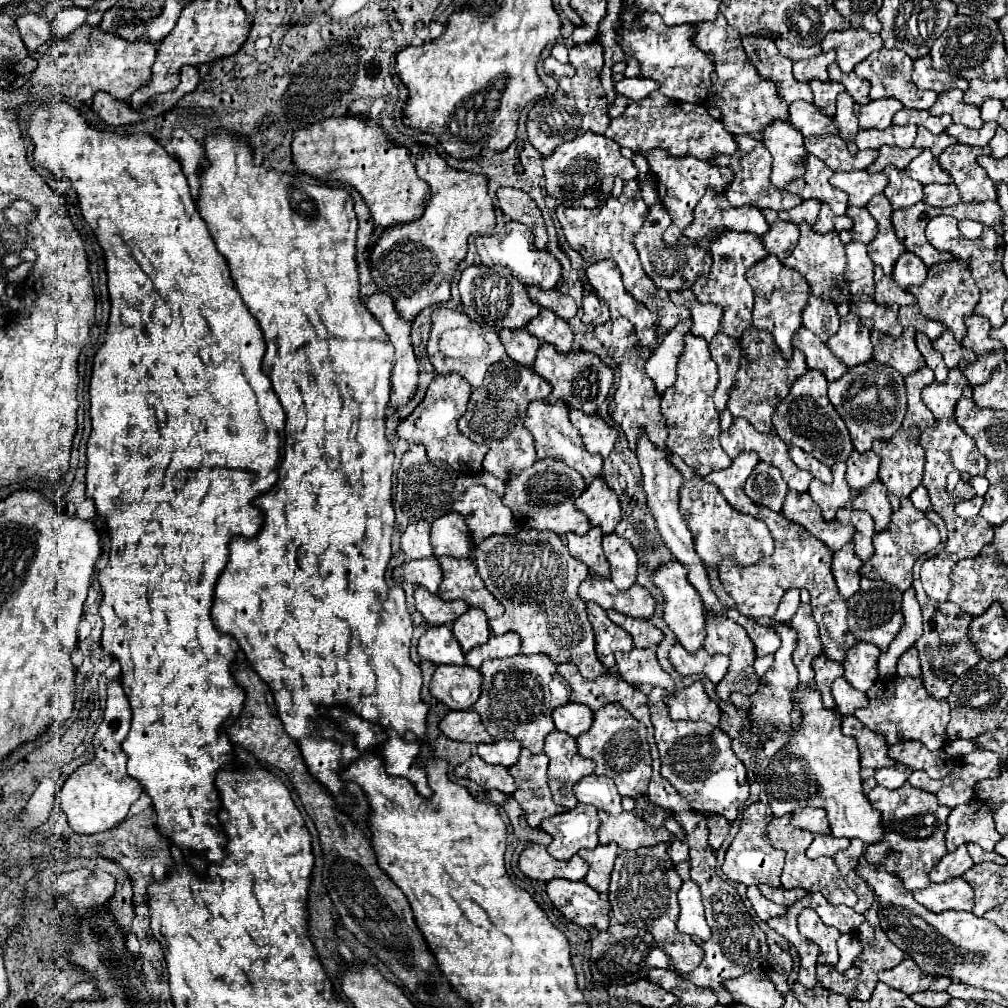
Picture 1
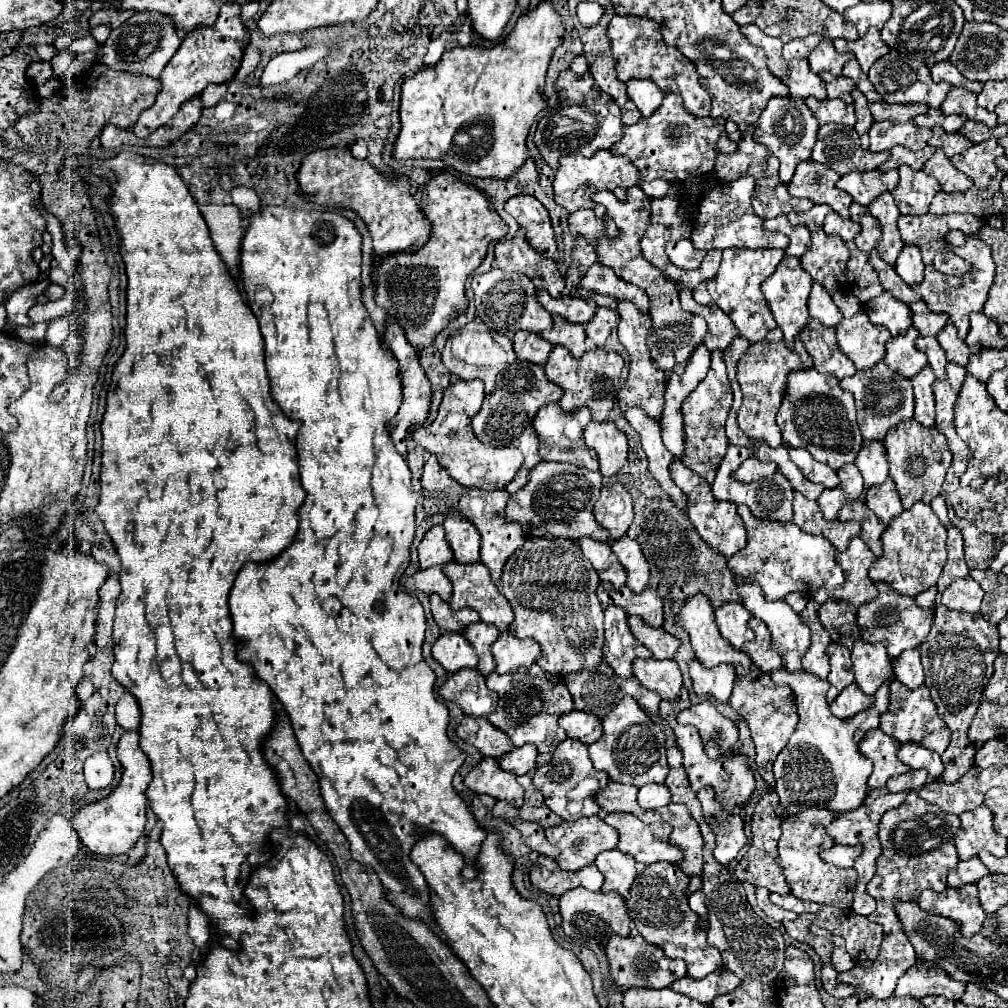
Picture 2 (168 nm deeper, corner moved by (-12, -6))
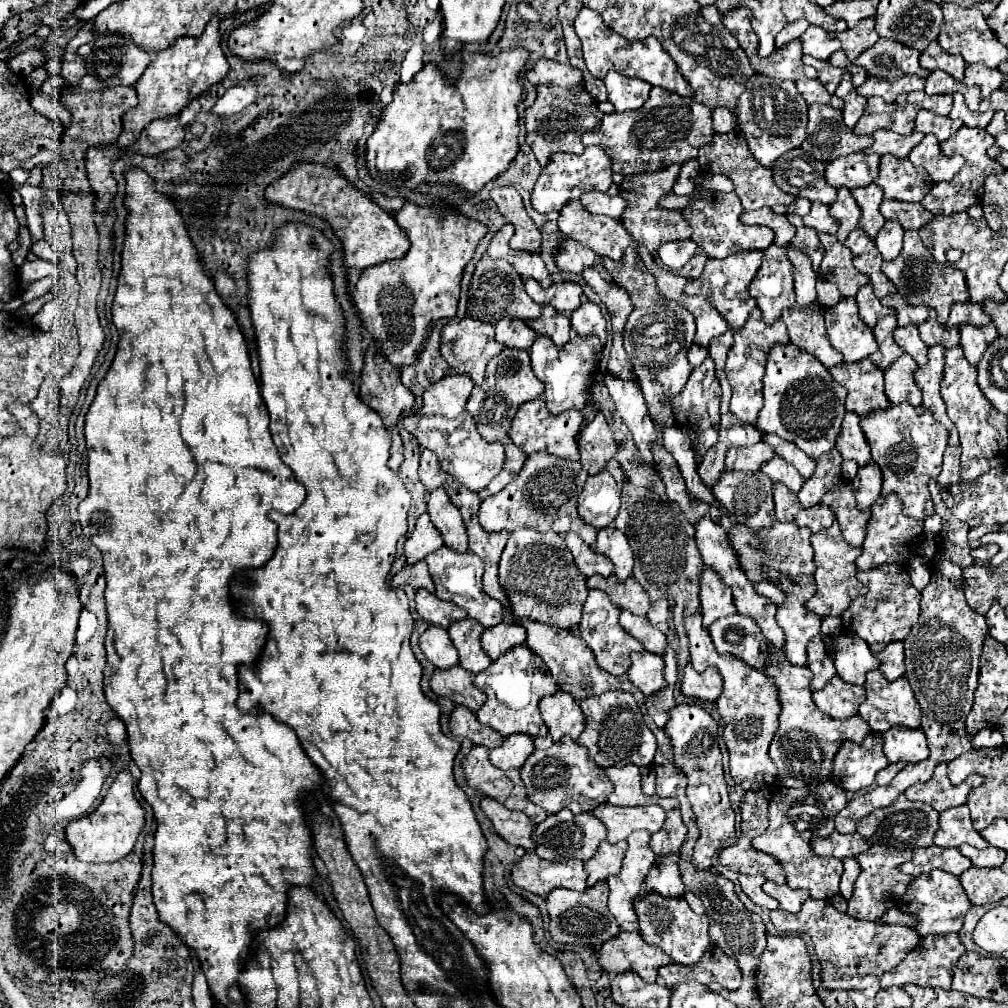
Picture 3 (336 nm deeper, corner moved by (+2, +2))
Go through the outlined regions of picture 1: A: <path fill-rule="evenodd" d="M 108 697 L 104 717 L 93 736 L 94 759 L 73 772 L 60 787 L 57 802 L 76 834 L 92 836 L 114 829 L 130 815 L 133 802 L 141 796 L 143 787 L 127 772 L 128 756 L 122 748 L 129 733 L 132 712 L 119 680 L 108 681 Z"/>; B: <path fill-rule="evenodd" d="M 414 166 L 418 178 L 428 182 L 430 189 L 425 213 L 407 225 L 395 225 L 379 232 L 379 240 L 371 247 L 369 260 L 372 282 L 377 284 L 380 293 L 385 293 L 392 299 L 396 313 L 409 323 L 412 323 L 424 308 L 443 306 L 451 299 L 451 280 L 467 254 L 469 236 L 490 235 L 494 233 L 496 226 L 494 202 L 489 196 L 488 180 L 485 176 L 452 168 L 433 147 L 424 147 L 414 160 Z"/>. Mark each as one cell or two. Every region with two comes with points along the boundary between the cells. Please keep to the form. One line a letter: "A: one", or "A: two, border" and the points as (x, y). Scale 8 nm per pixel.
A: one
B: one

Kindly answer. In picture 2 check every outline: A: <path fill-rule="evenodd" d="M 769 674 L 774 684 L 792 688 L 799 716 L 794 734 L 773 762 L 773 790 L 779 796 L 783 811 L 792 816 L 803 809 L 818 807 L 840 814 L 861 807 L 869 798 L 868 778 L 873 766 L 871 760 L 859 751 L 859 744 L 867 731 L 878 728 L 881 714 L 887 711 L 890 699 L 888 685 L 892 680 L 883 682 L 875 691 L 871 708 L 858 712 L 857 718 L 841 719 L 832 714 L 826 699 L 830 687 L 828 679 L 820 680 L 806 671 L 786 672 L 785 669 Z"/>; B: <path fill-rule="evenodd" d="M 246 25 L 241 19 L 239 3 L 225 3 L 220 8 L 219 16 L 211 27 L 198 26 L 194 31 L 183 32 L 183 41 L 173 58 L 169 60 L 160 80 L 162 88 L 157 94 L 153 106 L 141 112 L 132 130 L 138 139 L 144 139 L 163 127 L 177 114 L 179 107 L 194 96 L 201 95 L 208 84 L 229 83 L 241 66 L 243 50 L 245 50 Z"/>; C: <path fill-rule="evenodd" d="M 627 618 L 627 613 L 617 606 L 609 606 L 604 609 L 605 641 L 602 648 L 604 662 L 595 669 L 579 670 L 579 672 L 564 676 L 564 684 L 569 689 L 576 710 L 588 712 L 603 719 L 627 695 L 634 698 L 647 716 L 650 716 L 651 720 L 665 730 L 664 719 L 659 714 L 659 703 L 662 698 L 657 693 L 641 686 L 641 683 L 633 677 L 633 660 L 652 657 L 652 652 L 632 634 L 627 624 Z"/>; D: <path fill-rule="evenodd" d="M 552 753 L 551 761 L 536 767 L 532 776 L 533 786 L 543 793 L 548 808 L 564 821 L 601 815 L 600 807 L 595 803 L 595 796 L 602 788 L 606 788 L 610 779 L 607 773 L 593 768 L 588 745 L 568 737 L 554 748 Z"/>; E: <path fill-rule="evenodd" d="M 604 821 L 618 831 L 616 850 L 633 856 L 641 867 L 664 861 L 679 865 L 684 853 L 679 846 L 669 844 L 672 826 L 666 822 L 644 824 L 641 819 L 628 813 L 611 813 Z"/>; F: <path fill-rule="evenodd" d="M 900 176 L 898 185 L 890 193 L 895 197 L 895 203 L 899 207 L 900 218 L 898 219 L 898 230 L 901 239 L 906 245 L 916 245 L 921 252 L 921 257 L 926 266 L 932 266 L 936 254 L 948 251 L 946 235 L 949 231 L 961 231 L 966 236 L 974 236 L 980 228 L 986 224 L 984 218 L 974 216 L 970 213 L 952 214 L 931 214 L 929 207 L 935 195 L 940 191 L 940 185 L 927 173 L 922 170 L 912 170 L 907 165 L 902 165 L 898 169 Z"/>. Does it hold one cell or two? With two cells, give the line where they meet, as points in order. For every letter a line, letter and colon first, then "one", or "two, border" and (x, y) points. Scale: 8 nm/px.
A: one
B: one
C: two, border (604, 660), (618, 676), (632, 677)
D: one
E: one
F: two, border (928, 213), (914, 214), (900, 215)

